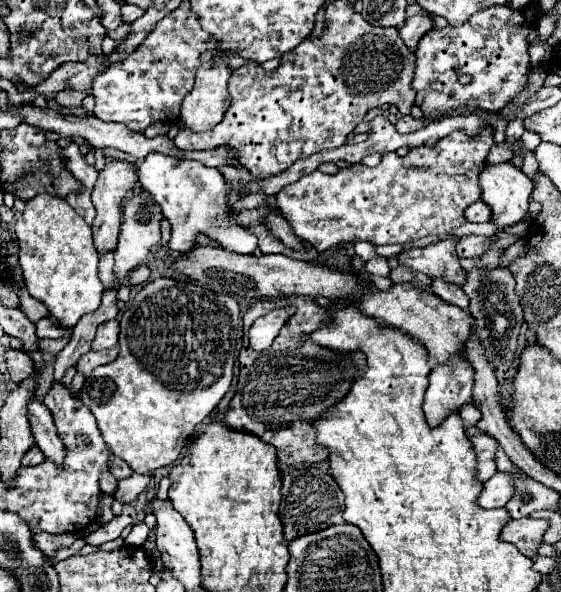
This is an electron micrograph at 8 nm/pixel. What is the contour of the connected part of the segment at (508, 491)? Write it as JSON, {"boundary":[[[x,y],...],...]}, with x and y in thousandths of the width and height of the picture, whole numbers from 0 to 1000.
{"boundary":[[[884,799],[859,819],[859,833],[852,843],[852,853],[863,860],[884,860],[898,856],[913,840],[913,802],[909,799]]]}

